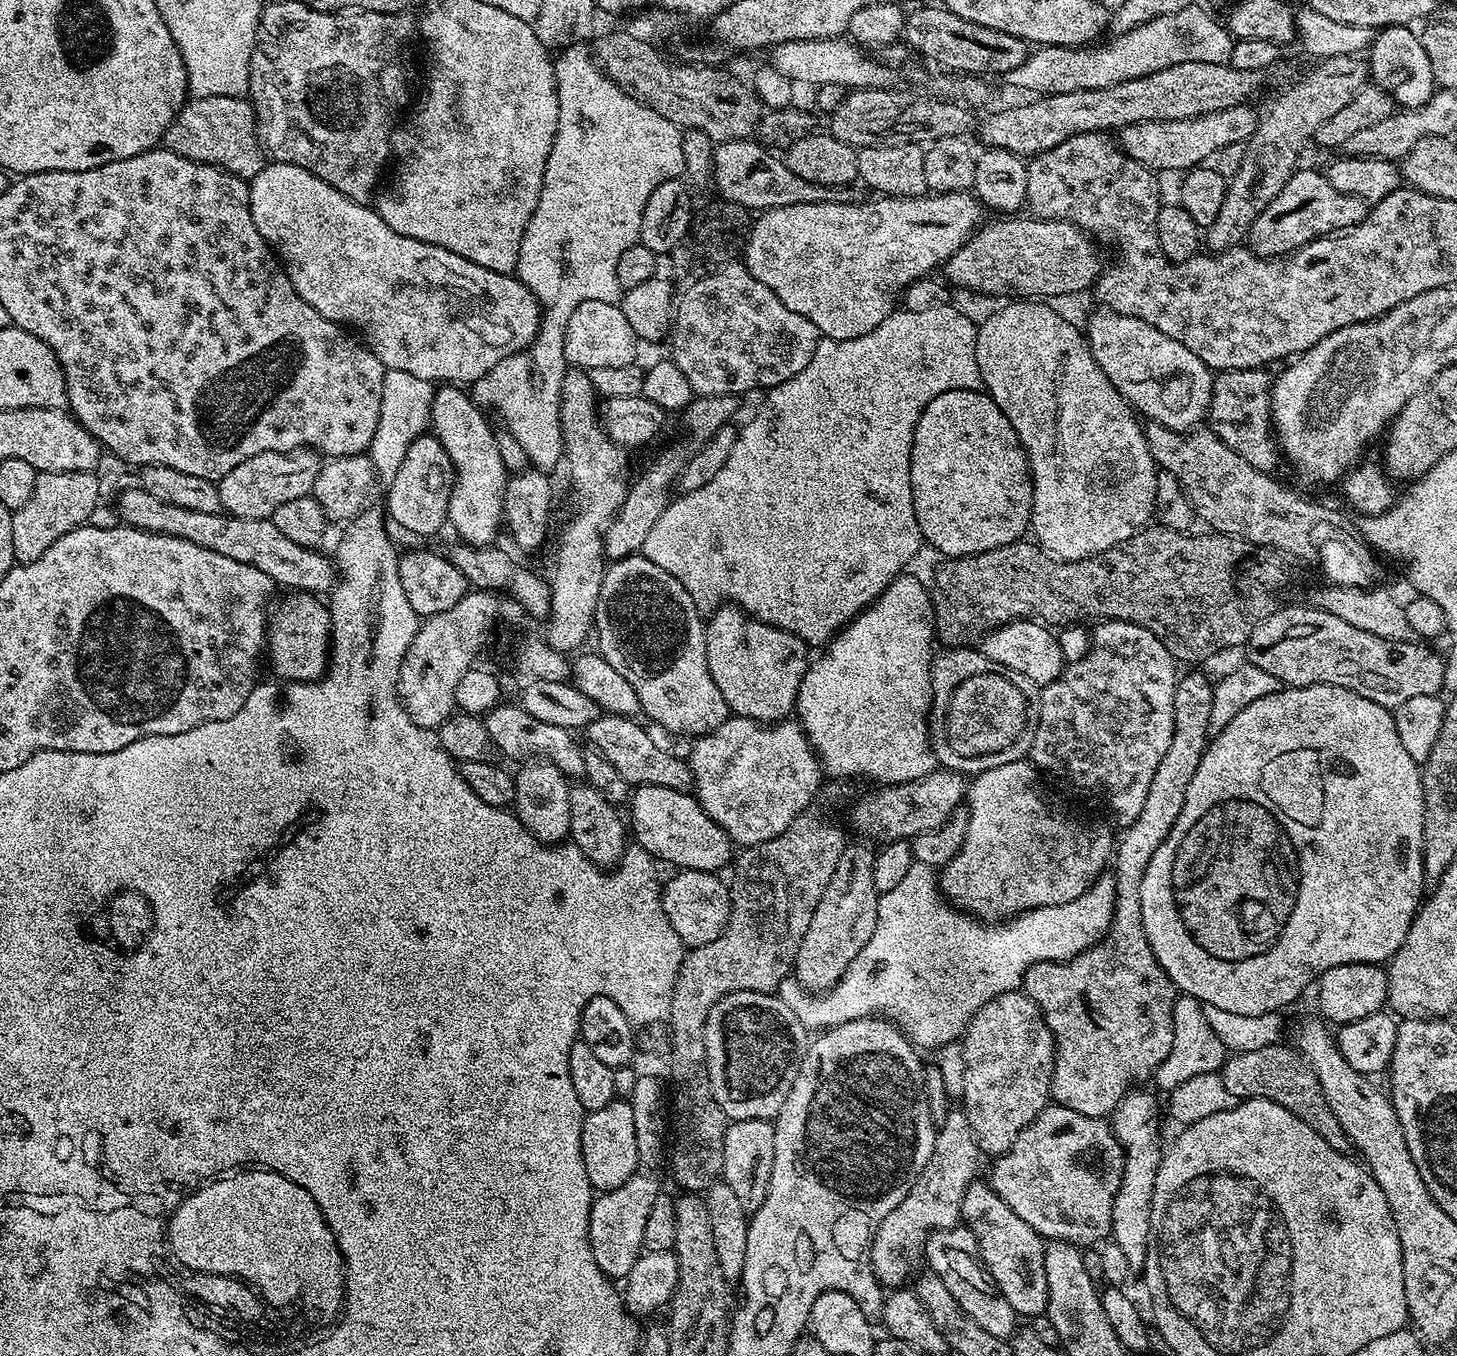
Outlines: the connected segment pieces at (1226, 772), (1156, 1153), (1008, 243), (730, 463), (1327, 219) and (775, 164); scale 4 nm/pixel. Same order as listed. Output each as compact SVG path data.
M1315 684L1305 688L1281 687L1279 692L1266 694L1266 698L1257 698L1246 706L1246 710L1238 710L1234 718L1220 732L1215 733L1208 741L1208 749L1202 754L1202 762L1198 762L1198 770L1194 770L1194 778L1190 778L1190 786L1186 790L1186 802L1182 806L1182 814L1178 814L1178 822L1170 830L1166 842L1154 850L1154 858L1150 858L1150 866L1146 866L1146 874L1140 887L1140 913L1142 926L1146 934L1146 942L1150 942L1150 950L1154 958L1166 970L1170 982L1176 986L1177 993L1193 996L1205 1006L1218 1006L1218 1010L1230 1010L1230 1014L1246 1014L1261 1016L1267 1012L1280 1012L1287 1004L1292 1004L1304 991L1311 989L1319 981L1320 975L1334 966L1343 964L1379 964L1391 960L1392 955L1402 946L1406 934L1410 930L1416 911L1420 908L1425 895L1424 866L1422 864L1422 846L1424 845L1424 785L1422 783L1422 768L1409 751L1402 746L1395 725L1394 715L1389 709L1378 706L1378 702L1370 702L1370 698L1362 698L1362 694L1354 694L1354 690L1346 690L1342 686Z
M1139 1091L1126 1093L1110 1117L1112 1132L1124 1150L1124 1173L1120 1175L1120 1185L1112 1207L1110 1240L1118 1246L1118 1250L1122 1250L1129 1269L1132 1270L1143 1269L1146 1262L1154 1182L1162 1159L1160 1108L1150 1093Z
M996 218L993 224L981 223L967 242L942 265L948 275L949 285L969 288L972 292L989 292L992 296L1008 298L1052 298L1048 296L1072 296L1093 287L1102 271L1097 241L1081 228L1065 220L1016 220L1020 218Z
M951 303L943 304L937 308L930 310L918 310L917 312L909 312L907 310L893 311L891 316L886 317L882 323L874 330L870 330L870 334L862 334L862 338L850 338L849 340L829 340L821 339L820 345L814 350L814 358L810 358L810 362L806 362L803 370L798 370L798 374L794 374L794 378L786 378L786 382L782 382L778 386L767 389L764 401L760 404L760 409L753 414L752 420L748 420L737 431L736 441L734 442L734 450L730 450L730 458L726 458L726 463L722 465L722 470L718 470L718 475L706 482L706 486L701 486L699 490L690 490L689 492L677 495L671 504L666 506L666 510L662 510L662 518L658 518L658 522L654 522L654 527L650 530L646 542L642 549L642 555L650 558L650 562L654 562L654 566L662 566L662 570L666 570L666 574L674 574L674 578L678 578L678 582L682 582L682 586L686 586L686 590L690 594L690 598L696 603L696 607L701 613L711 614L721 607L725 602L731 602L742 611L753 616L756 620L766 622L775 628L781 628L787 632L792 632L798 638L802 638L805 644L809 646L827 645L828 641L840 631L844 625L849 624L859 612L864 611L869 604L873 604L882 594L882 590L886 590L886 586L890 586L890 582L895 580L907 569L908 563L914 556L914 552L918 550L922 543L920 527L918 526L918 518L914 514L914 494L910 486L910 454L912 453L912 439L914 438L914 430L916 423L920 417L921 410L927 406L931 400L938 398L938 394L946 394L946 390L980 390L983 389L984 383L980 377L978 370L978 362L976 361L976 330L977 325L972 324L972 320L964 312L952 308Z
M1301 167L1290 178L1290 182L1282 186L1278 198L1274 198L1274 202L1270 202L1270 206L1258 214L1248 232L1246 244L1255 256L1286 256L1320 236L1330 236L1352 228L1366 218L1368 209L1369 205L1365 201L1342 194L1342 190L1330 186L1323 171L1311 172Z
M756 138L719 141L712 150L712 176L720 191L717 192L719 199L738 202L749 210L767 210L814 202L851 204L854 200L851 187L832 188L818 182L806 182L806 178L798 178L798 174L786 167L775 151L769 150Z

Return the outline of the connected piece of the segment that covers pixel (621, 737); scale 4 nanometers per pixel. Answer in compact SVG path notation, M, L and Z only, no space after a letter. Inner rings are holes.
M601 714L594 718L582 730L585 741L589 740L591 747L604 755L606 762L626 778L629 786L650 784L652 786L670 786L670 790L688 792L692 788L692 772L688 769L688 761L683 755L675 756L667 752L660 744L652 741L652 736L640 725L639 719L618 714Z

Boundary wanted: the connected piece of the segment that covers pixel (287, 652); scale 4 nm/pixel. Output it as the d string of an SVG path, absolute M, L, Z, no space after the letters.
M292 590L280 605L275 605L268 618L266 660L272 663L272 672L284 682L294 680L319 680L324 675L330 659L332 639L332 614L319 595Z

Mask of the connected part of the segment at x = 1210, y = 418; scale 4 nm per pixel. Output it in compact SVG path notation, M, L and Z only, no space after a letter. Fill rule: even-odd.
M1264 368L1216 372L1206 420L1212 433L1222 438L1222 442L1226 442L1230 450L1246 458L1250 466L1268 474L1276 464L1276 456L1278 460L1278 441L1272 426L1273 377L1267 376L1266 373Z

